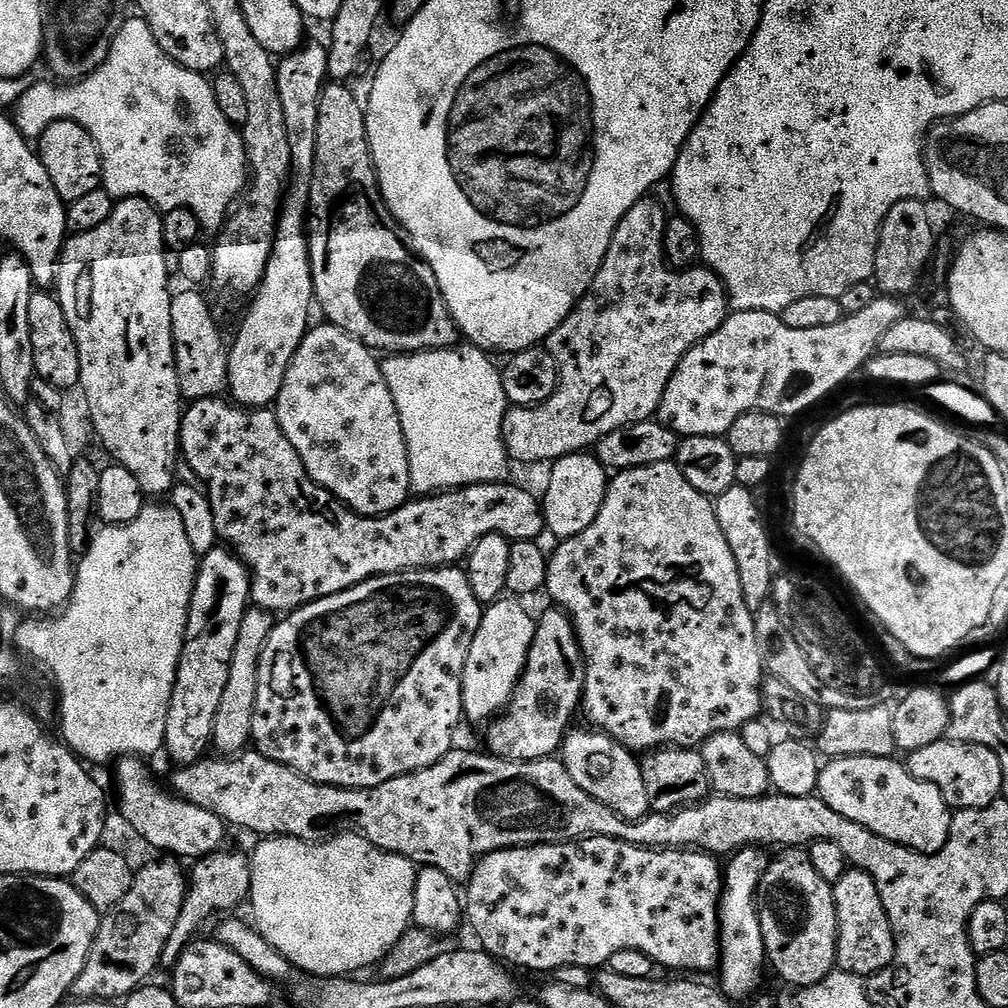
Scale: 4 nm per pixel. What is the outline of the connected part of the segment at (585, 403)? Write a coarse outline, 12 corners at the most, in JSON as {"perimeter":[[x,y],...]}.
{"perimeter":[[634,202],[546,341],[560,367],[509,407],[509,461],[546,463],[659,413],[730,315],[711,268],[664,259]]}

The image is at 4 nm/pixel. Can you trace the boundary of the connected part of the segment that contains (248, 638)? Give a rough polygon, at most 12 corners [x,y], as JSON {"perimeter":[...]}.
{"perimeter":[[249,607],[214,718],[212,748],[231,758],[252,739],[260,651],[273,613]]}

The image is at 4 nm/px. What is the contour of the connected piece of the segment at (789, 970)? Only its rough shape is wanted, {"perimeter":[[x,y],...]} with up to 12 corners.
{"perimeter":[[803,847],[756,889],[767,963],[793,989],[836,968],[832,885]]}

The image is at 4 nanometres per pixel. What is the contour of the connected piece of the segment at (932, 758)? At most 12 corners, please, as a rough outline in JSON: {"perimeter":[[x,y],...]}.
{"perimeter":[[947,738],[907,753],[914,778],[953,810],[1002,796],[1002,762],[981,744]]}

